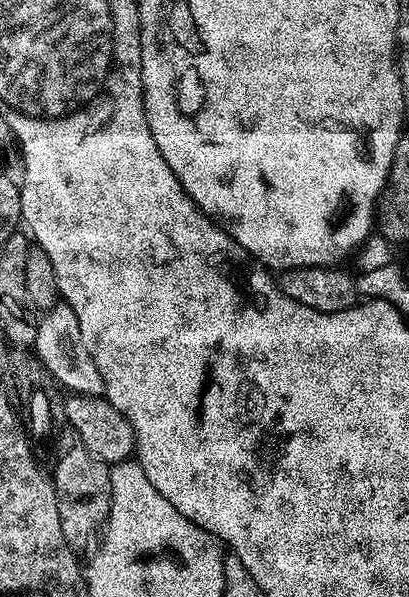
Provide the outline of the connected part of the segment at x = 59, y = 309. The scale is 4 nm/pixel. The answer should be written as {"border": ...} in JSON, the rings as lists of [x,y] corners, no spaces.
{"border":[[[60,302],[54,304],[48,312],[42,313],[41,319],[43,321],[40,322],[39,328],[37,324],[37,331],[33,336],[33,341],[35,340],[33,352],[47,368],[52,381],[64,389],[67,387],[66,391],[71,394],[103,396],[103,379],[93,358],[83,345],[77,314],[73,314],[73,310],[66,302]]]}

